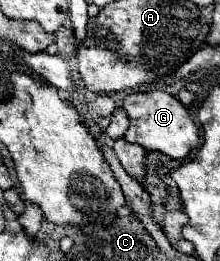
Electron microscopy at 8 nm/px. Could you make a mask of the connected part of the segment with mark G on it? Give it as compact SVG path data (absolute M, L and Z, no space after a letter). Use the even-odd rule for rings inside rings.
M159 89L149 93L131 93L123 101L123 109L131 119L131 125L123 137L145 147L147 151L161 151L171 159L185 159L189 151L199 143L199 129L193 123L189 109L171 93Z

